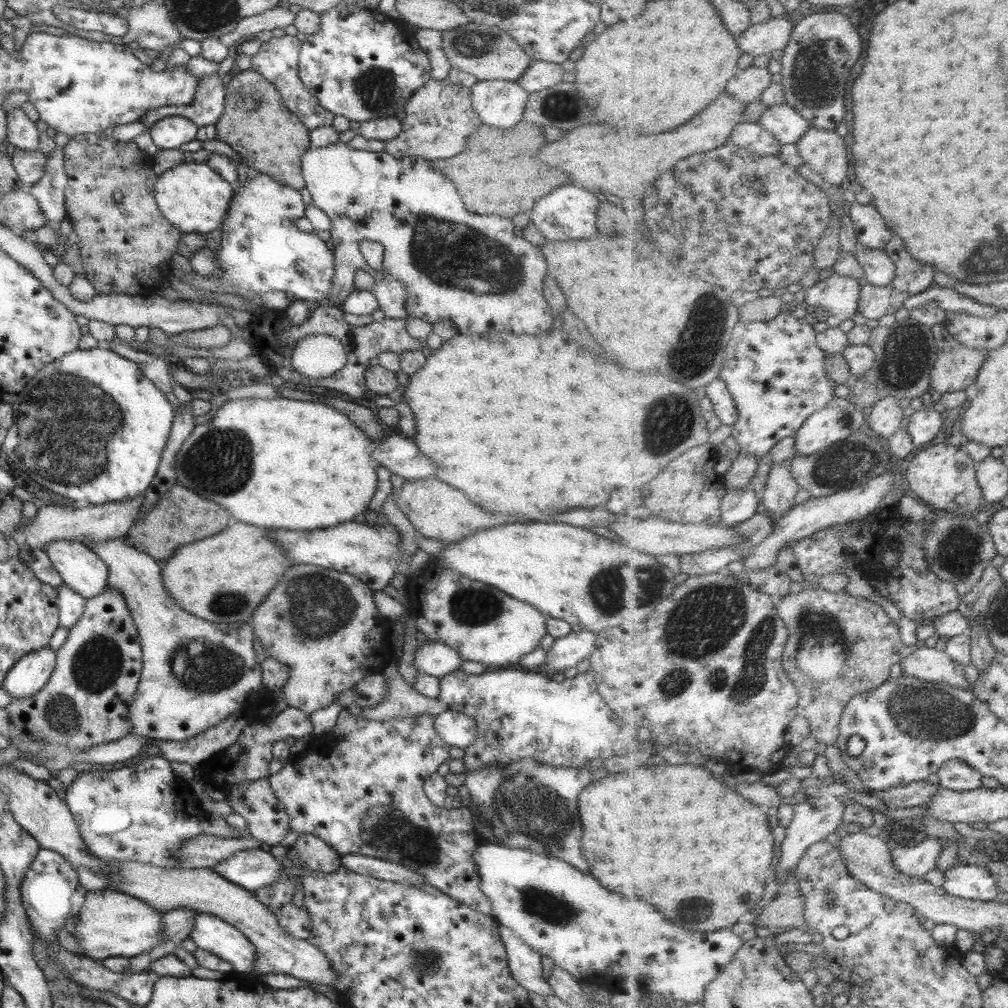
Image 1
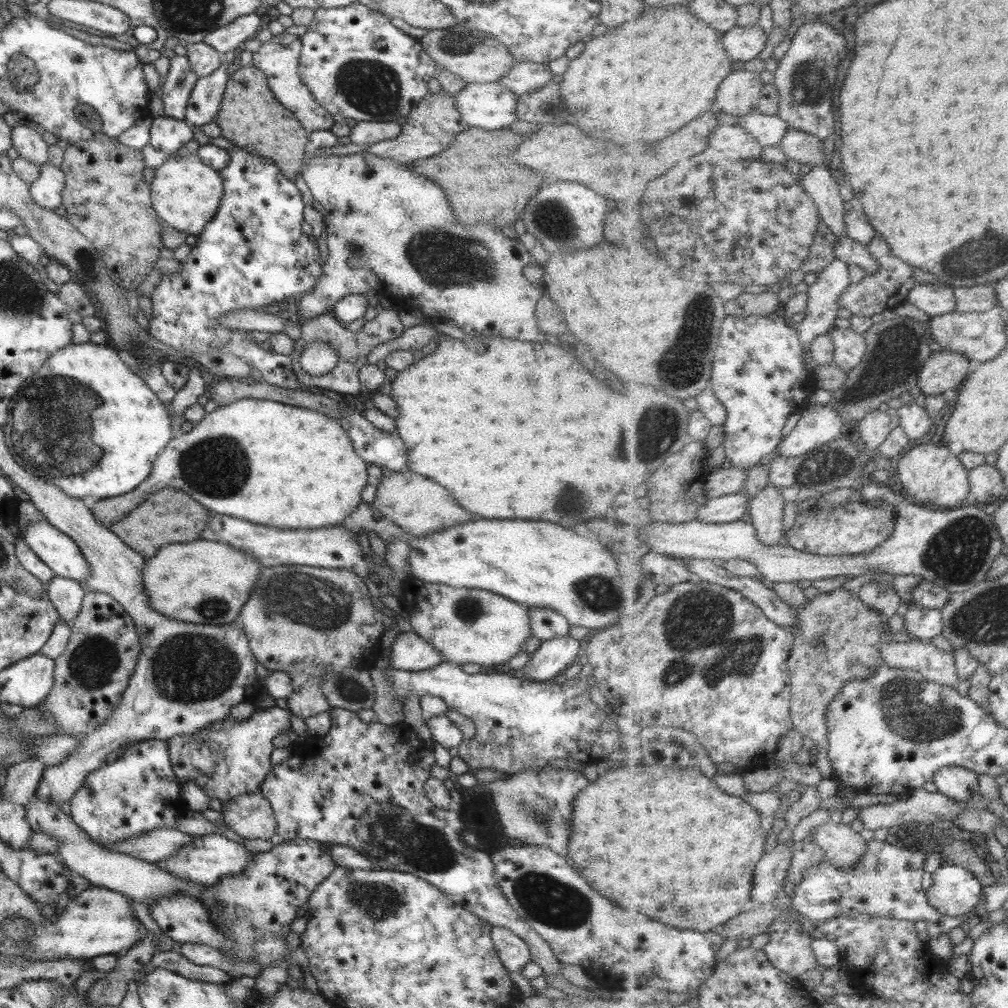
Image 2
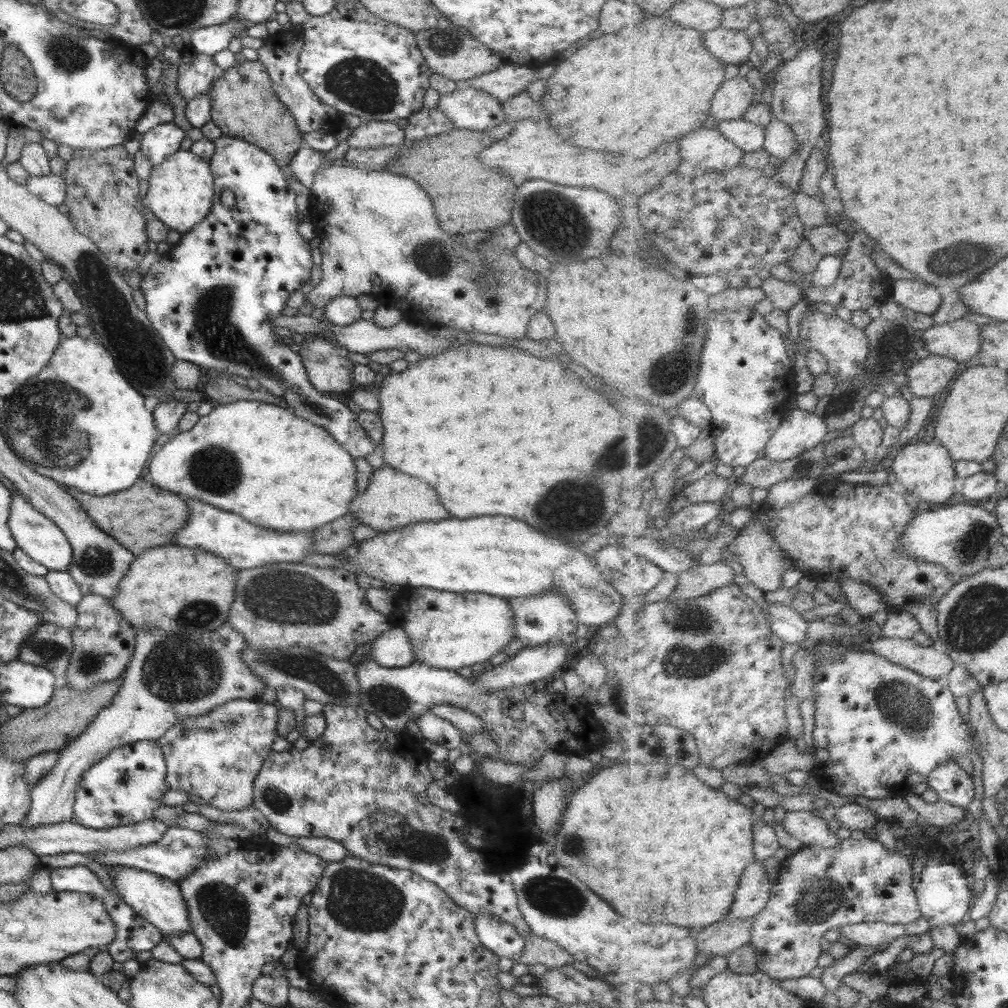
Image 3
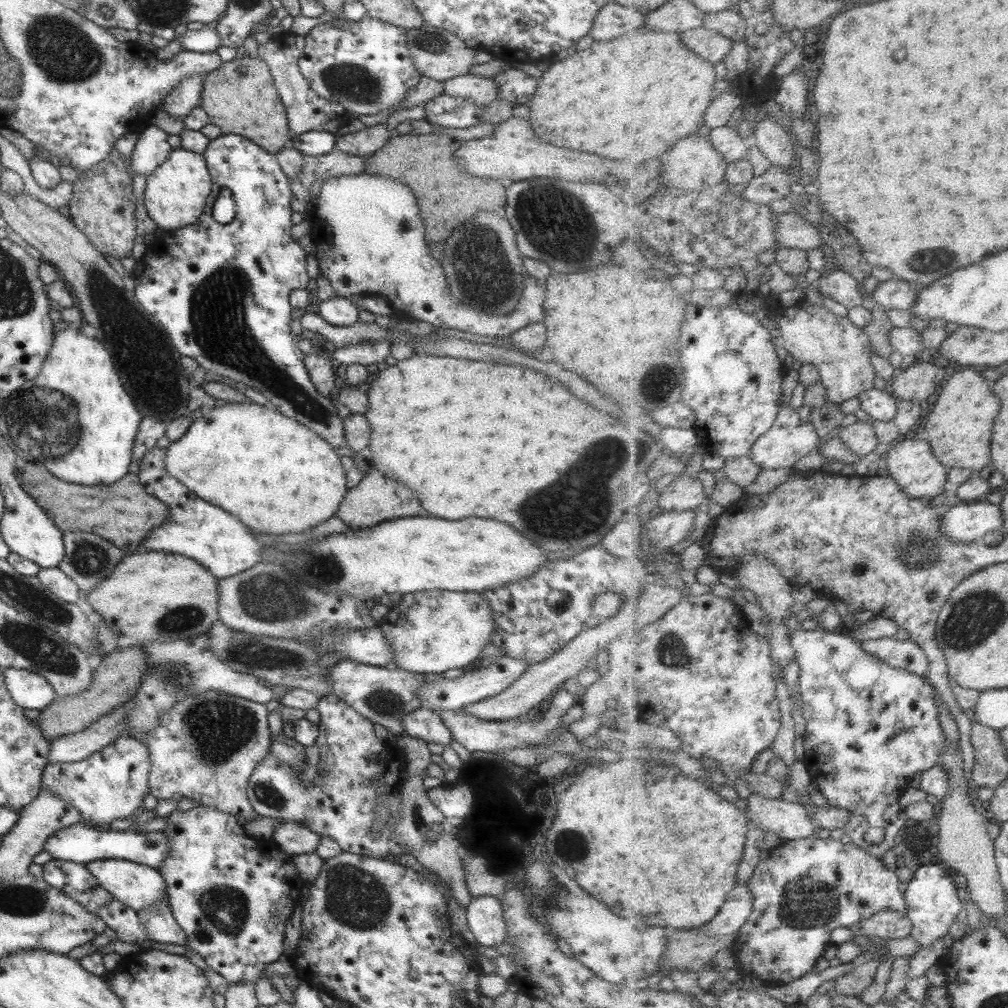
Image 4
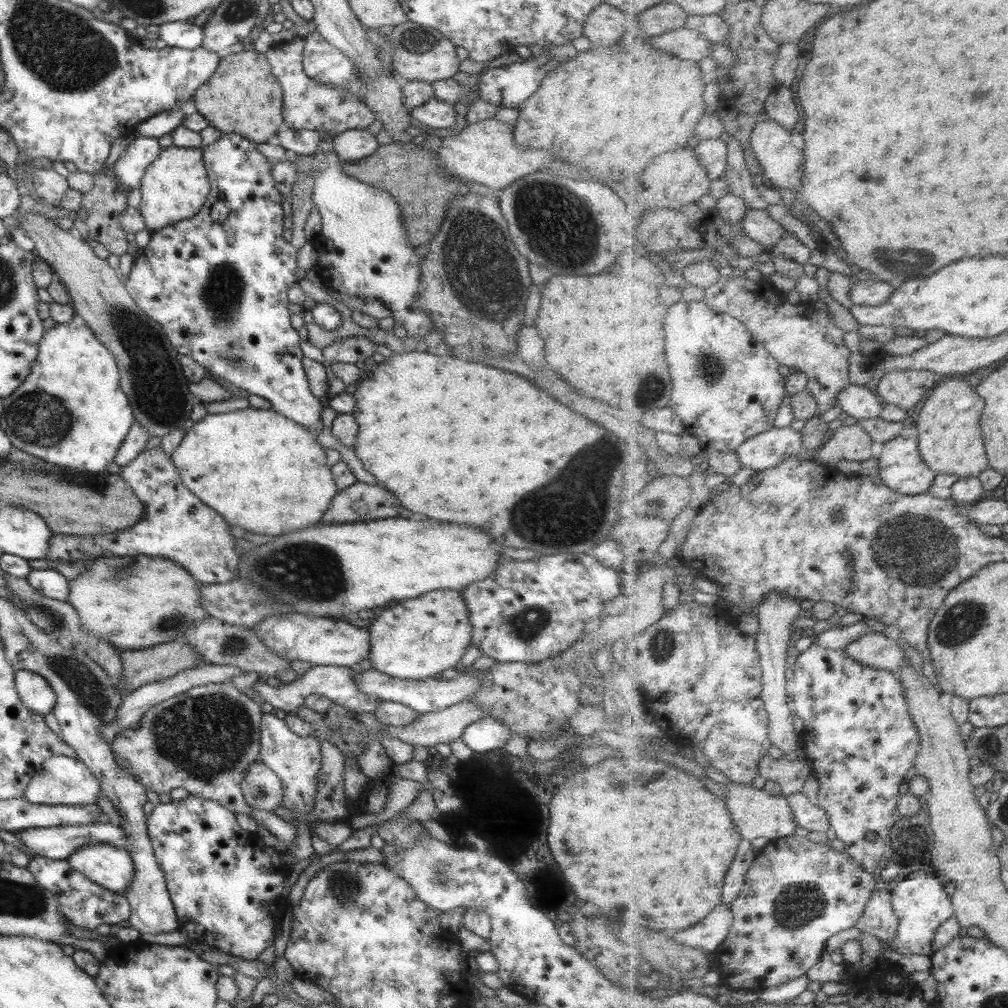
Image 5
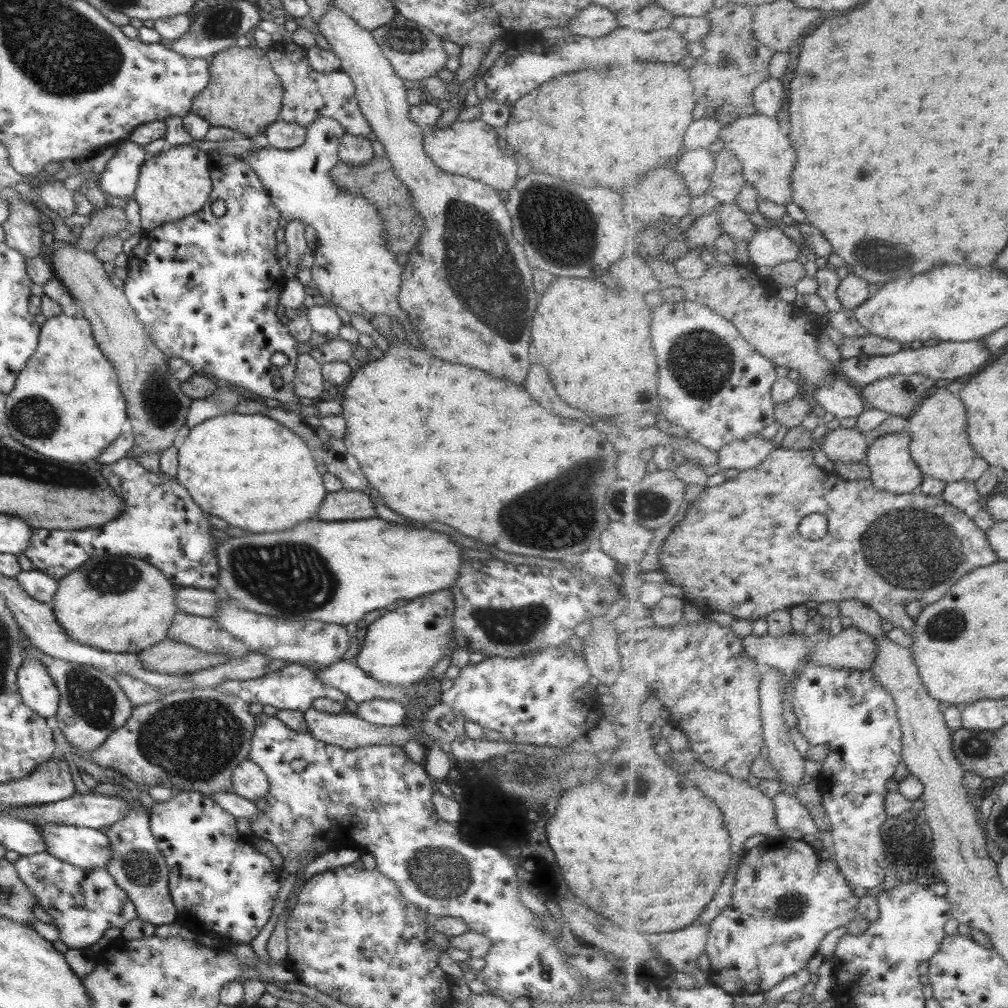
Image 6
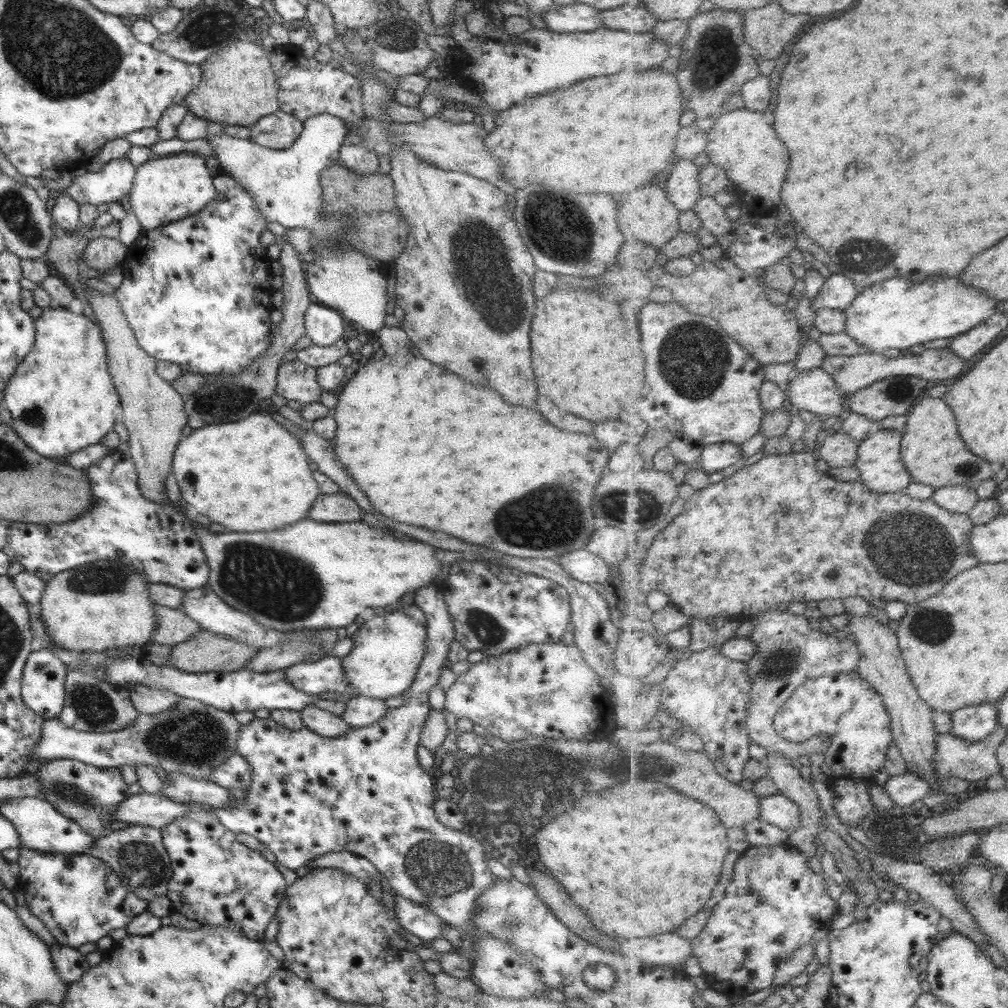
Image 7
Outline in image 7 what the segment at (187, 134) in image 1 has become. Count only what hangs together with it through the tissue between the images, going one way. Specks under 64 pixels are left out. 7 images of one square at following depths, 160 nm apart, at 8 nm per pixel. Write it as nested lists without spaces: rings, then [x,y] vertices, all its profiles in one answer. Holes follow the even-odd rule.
[[[126,155],[111,159],[99,172],[85,171],[75,177],[63,190],[77,205],[97,205],[118,202],[121,196],[128,194],[135,174],[134,166]]]

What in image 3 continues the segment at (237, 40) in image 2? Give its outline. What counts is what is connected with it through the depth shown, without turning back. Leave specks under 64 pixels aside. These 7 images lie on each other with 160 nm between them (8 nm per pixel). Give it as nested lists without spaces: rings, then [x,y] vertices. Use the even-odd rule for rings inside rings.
[[[231,18],[221,24],[196,28],[190,33],[188,48],[199,54],[213,56],[216,52],[226,49],[232,36],[244,34],[247,25],[238,19]]]

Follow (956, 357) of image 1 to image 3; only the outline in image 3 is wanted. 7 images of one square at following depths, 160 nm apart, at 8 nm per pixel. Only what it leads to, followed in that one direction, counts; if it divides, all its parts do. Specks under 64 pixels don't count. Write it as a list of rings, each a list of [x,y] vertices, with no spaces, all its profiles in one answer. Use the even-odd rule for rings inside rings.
[[[924,354],[920,361],[907,370],[907,387],[914,396],[936,398],[959,375],[957,368],[959,361],[953,358]]]

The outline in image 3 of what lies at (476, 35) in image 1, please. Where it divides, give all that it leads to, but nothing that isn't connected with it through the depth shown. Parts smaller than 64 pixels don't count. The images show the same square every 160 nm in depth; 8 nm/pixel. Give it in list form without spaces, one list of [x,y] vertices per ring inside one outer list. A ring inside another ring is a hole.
[[[448,24],[442,29],[433,27],[413,33],[417,48],[432,73],[455,83],[493,72],[498,65],[505,64],[505,61],[497,53],[489,50],[473,37],[468,37],[457,31],[454,24]]]

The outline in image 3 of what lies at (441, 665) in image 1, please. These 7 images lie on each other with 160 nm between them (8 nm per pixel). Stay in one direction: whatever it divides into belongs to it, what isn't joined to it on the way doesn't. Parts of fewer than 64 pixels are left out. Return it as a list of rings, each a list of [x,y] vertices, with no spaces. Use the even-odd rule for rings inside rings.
[[[399,628],[377,635],[371,642],[367,658],[383,668],[399,668],[414,662],[414,654],[407,635]]]

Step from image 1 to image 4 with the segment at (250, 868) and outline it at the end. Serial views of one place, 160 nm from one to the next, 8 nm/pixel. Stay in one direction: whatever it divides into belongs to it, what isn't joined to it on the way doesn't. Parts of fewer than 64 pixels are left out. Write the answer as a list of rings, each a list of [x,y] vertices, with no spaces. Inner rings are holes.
[[[90,823],[71,824],[55,831],[44,842],[43,851],[52,859],[64,860],[75,864],[85,864],[94,860],[119,859],[156,869],[165,858],[168,846],[162,832],[137,833],[123,825],[97,827]]]

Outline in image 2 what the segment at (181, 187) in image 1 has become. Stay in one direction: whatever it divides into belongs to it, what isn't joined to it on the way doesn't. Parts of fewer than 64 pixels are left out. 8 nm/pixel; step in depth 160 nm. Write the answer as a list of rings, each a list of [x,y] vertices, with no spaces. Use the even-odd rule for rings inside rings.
[[[193,153],[173,154],[155,170],[150,188],[150,206],[158,219],[179,232],[198,235],[219,206],[222,182],[218,171],[205,166]]]

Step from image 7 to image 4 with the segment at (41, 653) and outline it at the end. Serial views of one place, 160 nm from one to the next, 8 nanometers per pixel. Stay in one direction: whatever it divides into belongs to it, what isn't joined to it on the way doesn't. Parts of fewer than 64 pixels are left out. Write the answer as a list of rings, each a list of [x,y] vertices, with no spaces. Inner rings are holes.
[[[15,668],[2,669],[7,694],[18,706],[27,710],[43,710],[51,704],[55,692],[44,677],[37,673]]]

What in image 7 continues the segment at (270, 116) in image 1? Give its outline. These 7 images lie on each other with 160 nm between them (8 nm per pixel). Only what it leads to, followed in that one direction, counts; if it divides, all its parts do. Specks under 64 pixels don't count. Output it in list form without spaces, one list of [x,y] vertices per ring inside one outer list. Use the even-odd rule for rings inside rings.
[[[237,40],[215,50],[212,50],[210,55],[206,56],[203,63],[199,65],[201,80],[199,80],[197,88],[193,88],[185,96],[183,106],[188,113],[198,116],[209,123],[219,124],[219,126],[229,125],[249,128],[262,116],[277,112],[277,82],[269,59],[265,56],[264,49],[255,43],[251,43],[251,40]]]

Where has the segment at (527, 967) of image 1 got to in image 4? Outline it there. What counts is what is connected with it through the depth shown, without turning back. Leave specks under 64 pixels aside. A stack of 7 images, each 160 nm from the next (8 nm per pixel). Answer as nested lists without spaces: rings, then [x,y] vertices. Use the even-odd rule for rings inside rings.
[[[483,895],[470,899],[466,906],[466,922],[479,945],[493,947],[503,942],[505,925],[497,897]]]

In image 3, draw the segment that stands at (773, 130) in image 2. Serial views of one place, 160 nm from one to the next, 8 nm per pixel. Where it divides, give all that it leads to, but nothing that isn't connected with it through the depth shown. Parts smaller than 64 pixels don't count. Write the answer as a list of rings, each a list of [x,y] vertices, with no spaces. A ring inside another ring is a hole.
[[[735,119],[718,122],[718,130],[745,153],[759,151],[767,140],[767,126],[749,120]]]

